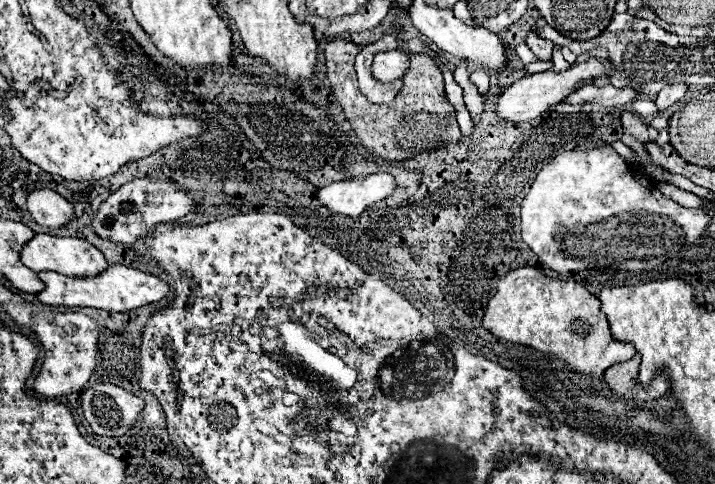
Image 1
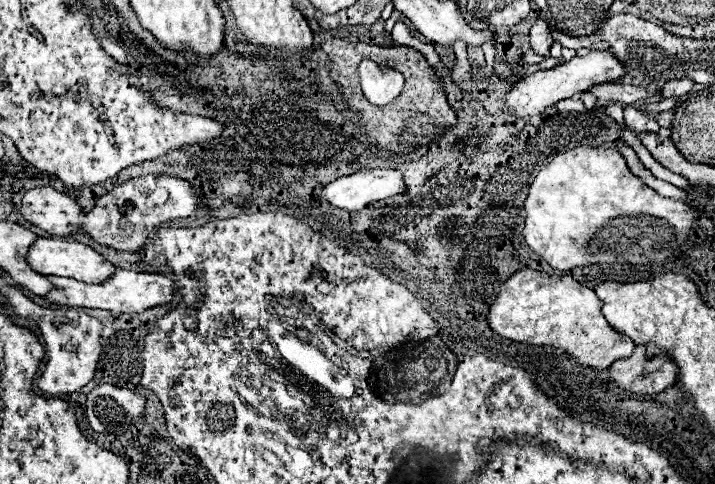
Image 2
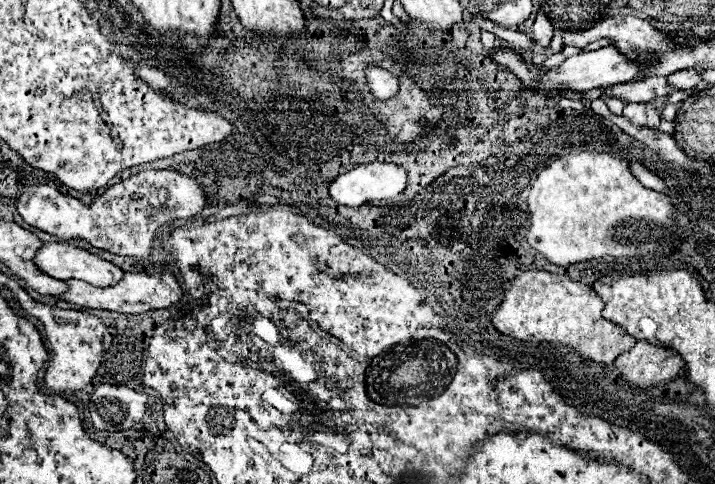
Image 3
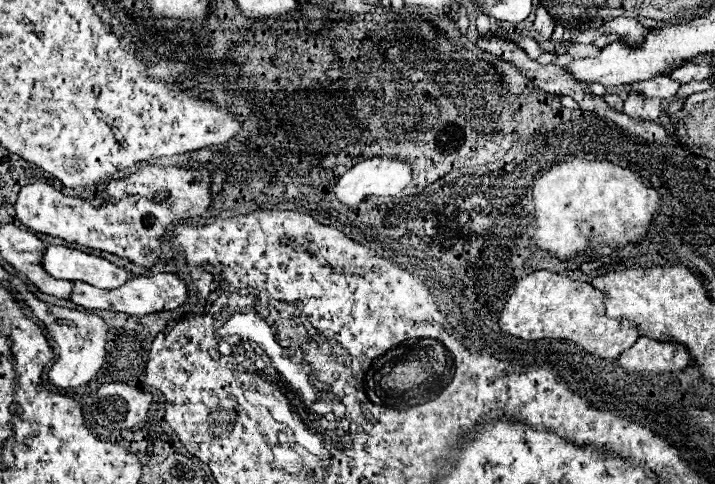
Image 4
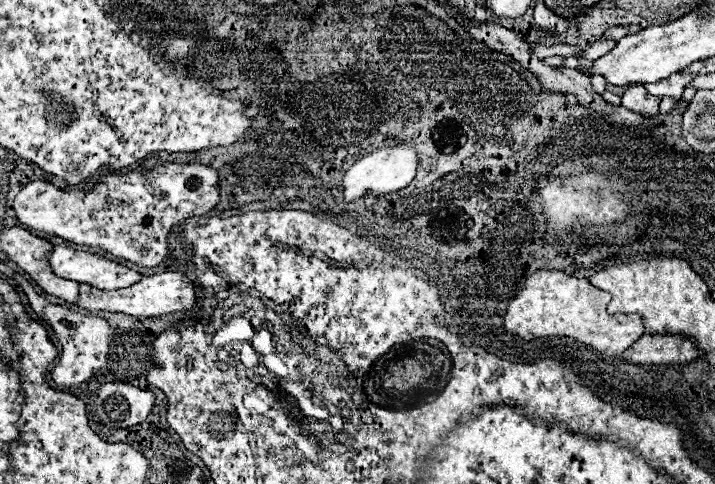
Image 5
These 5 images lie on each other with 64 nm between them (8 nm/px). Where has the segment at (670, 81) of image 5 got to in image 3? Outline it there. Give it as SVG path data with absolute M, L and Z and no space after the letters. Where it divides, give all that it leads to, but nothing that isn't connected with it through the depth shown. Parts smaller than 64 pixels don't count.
M648 78L644 82L630 82L624 86L610 86L602 92L604 98L620 98L624 102L650 102L654 98L664 98L672 90L666 78Z

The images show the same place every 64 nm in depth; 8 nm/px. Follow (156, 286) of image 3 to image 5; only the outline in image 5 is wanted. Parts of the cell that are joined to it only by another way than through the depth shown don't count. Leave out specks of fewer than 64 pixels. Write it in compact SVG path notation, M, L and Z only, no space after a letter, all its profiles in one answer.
M160 272L154 276L144 276L140 282L120 288L120 290L98 290L88 284L80 284L80 294L76 304L86 310L106 310L106 312L124 312L128 316L164 316L178 310L188 310L196 304L192 282L180 272Z

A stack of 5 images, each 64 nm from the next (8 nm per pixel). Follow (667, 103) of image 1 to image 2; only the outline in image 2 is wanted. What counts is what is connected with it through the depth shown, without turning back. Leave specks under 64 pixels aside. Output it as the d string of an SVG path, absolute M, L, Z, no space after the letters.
M674 78L660 90L660 98L662 100L682 98L684 94L688 94L692 90L692 86L694 86L694 82L690 78Z

